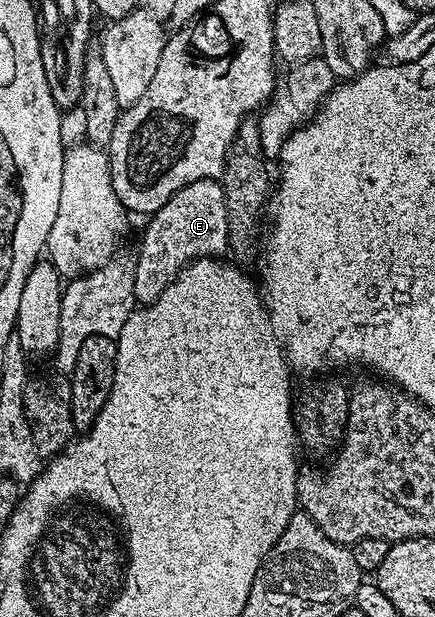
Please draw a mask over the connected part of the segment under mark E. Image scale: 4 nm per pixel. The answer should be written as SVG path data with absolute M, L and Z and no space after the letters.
M210 179L207 181L196 181L190 185L184 185L159 211L148 218L149 226L145 229L145 234L141 237L141 250L135 256L133 267L133 300L138 306L149 305L178 277L189 264L199 257L216 258L224 254L229 248L229 224L227 223L227 203L225 202L225 192L220 180Z

